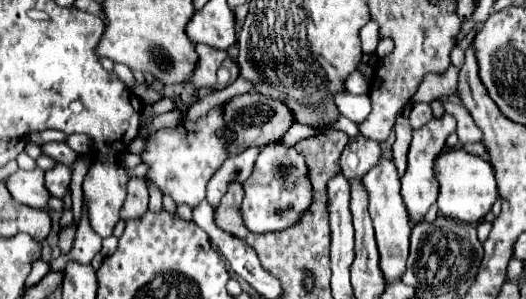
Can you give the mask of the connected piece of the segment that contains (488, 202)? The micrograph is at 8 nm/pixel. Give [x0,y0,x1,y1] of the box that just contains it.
[434,147,498,223]

